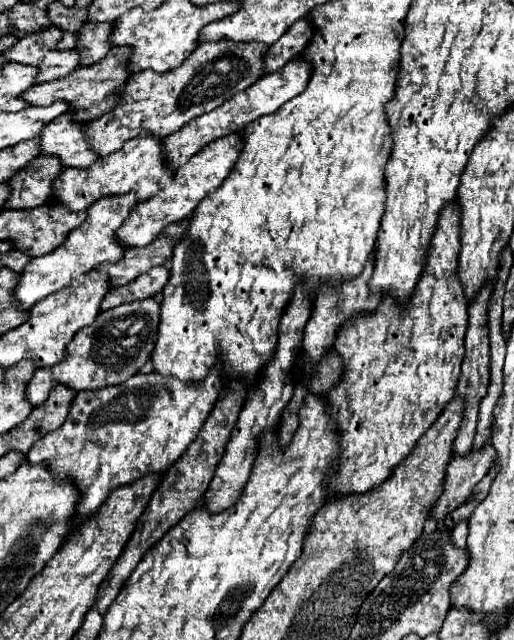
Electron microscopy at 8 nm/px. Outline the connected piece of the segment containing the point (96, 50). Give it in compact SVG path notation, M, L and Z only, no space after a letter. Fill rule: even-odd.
M85 23L79 31L77 49L81 53L81 65L93 65L113 49L111 35L113 23Z

